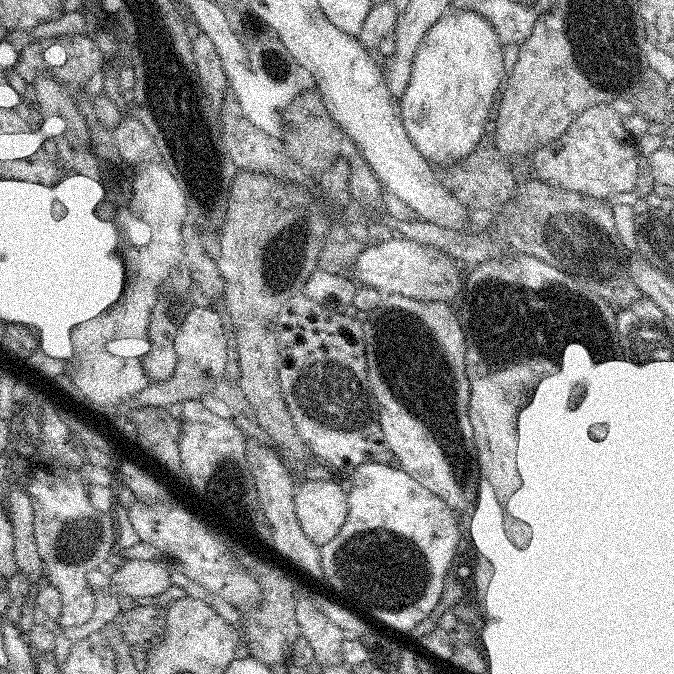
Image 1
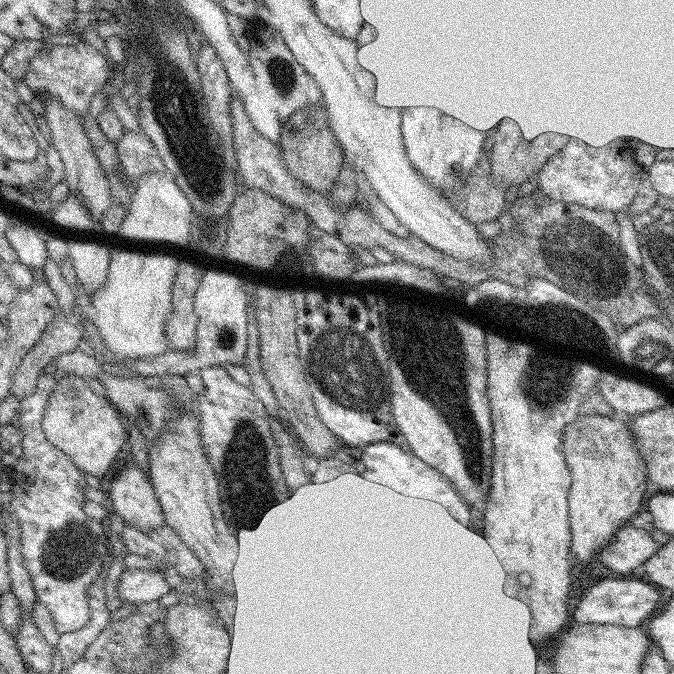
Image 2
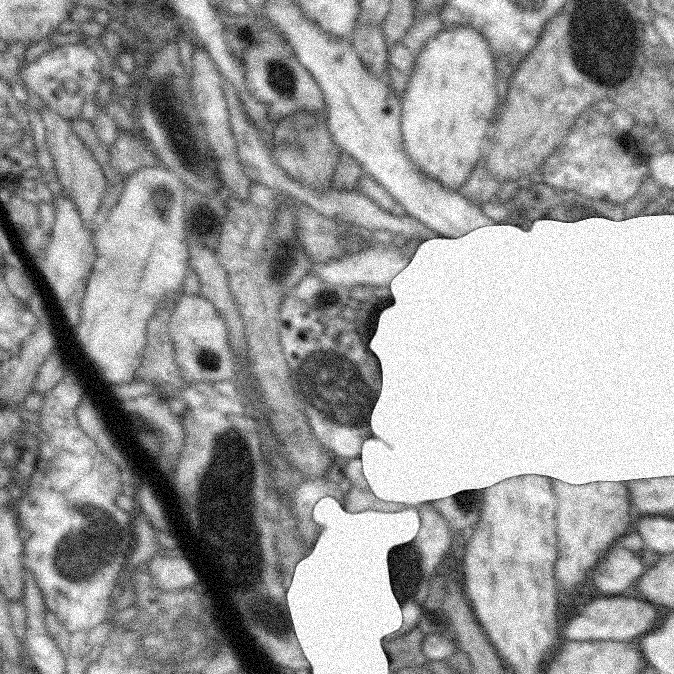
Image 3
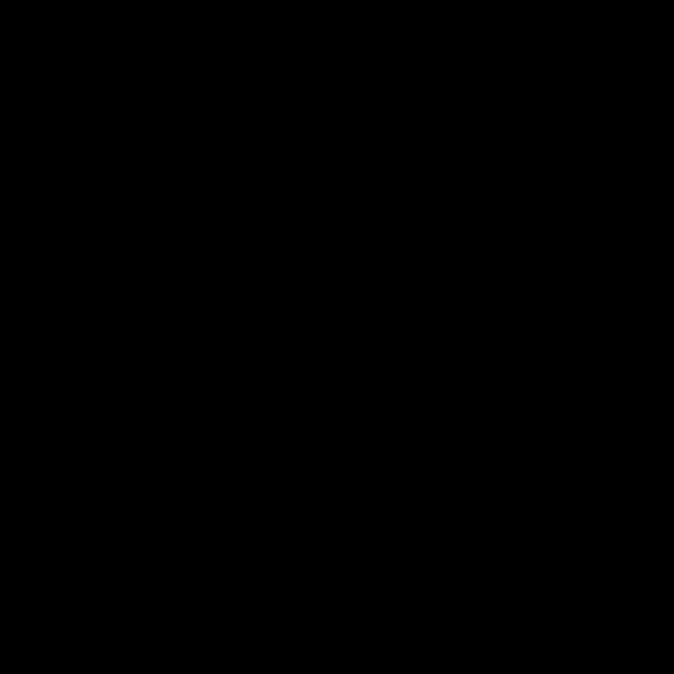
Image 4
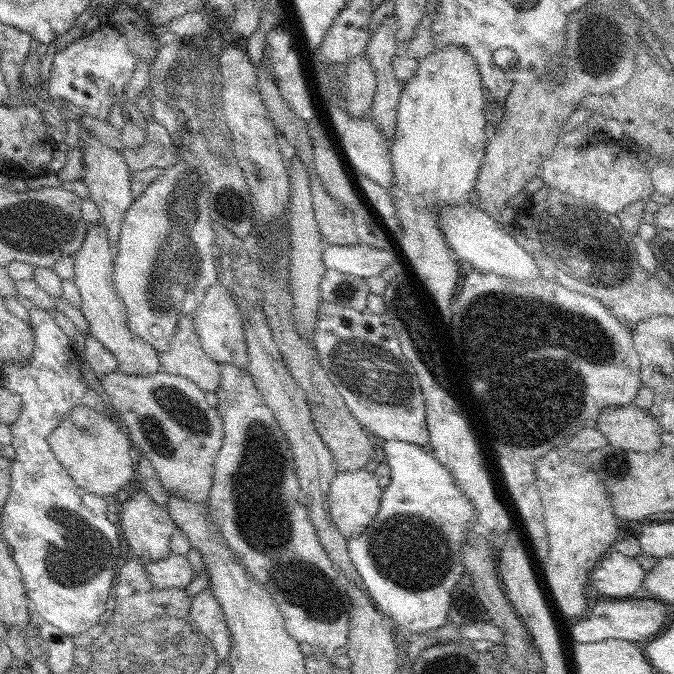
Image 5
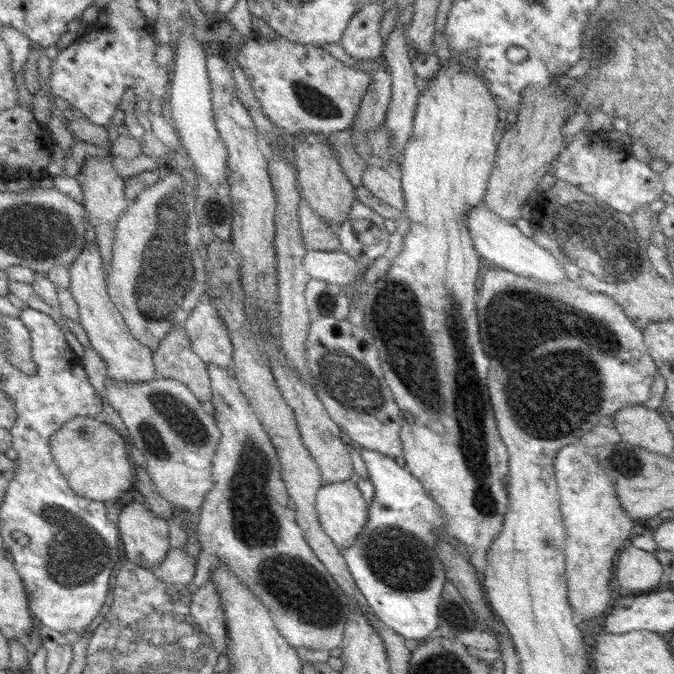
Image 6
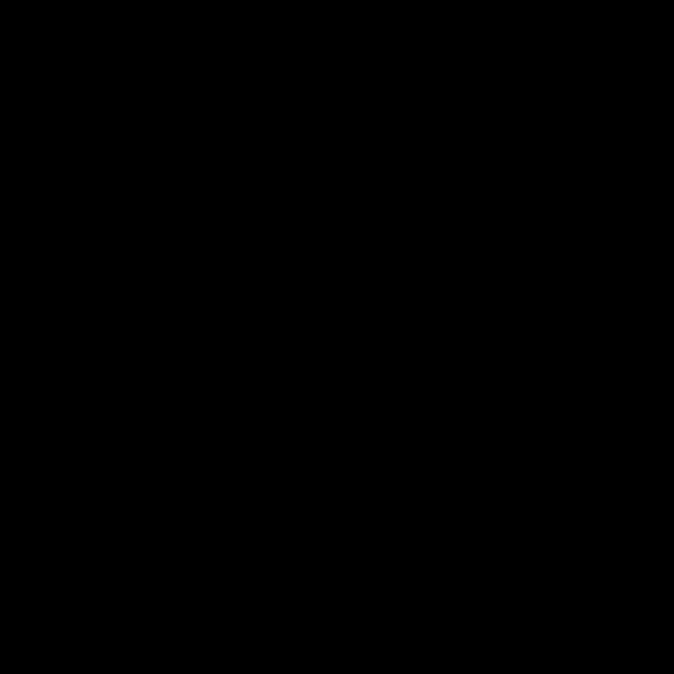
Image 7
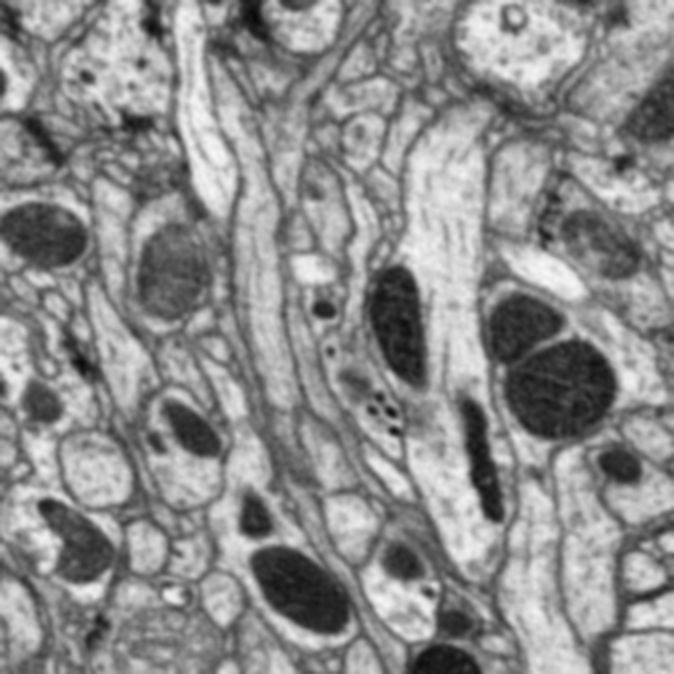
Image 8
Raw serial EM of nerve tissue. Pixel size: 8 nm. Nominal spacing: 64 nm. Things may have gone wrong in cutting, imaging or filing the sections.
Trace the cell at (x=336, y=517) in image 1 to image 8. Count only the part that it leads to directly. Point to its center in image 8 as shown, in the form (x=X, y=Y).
(x=353, y=526)

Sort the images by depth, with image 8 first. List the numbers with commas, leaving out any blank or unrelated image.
8, 6, 5, 3, 2, 1

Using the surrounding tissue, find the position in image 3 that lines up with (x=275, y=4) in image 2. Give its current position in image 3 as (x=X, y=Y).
(x=269, y=1)

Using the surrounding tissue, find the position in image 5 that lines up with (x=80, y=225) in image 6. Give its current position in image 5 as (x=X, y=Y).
(x=89, y=221)

